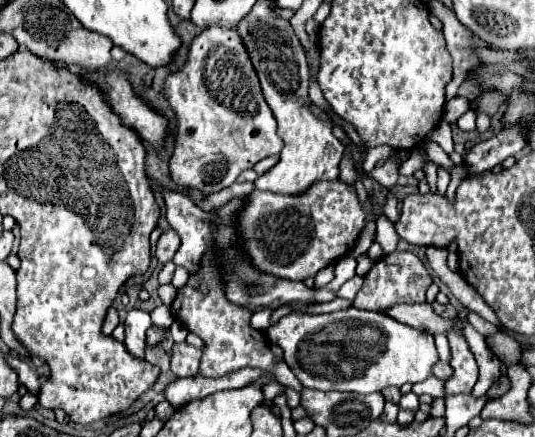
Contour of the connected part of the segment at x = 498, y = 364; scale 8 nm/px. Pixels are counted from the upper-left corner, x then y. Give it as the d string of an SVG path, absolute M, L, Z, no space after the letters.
M458 311L458 315L464 319L464 325L466 325L466 327L464 327L464 337L466 337L466 341L468 341L470 349L472 349L476 361L478 361L478 367L480 367L480 379L478 379L478 383L474 385L472 395L474 395L474 397L482 397L482 395L486 395L486 391L490 389L490 385L504 375L506 367L504 367L504 363L502 363L498 357L494 357L494 353L488 349L484 337L480 337L480 335L470 327L470 323L466 321L466 313L464 313L464 311Z

